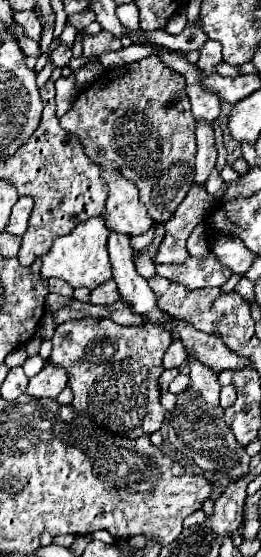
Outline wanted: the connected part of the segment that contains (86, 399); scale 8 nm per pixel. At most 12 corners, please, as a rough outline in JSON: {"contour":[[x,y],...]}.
{"contour":[[109,318],[55,328],[73,408],[153,434],[171,334]]}

